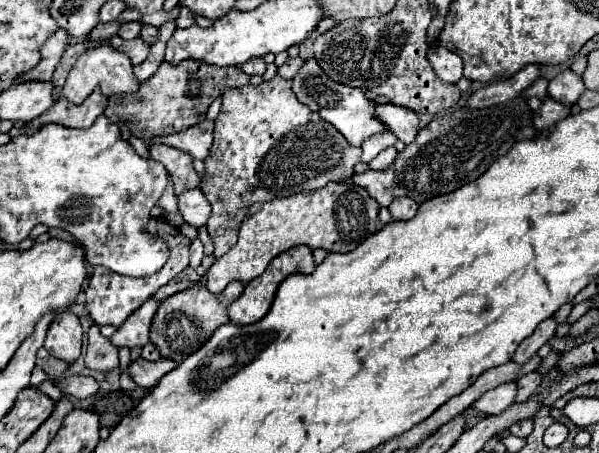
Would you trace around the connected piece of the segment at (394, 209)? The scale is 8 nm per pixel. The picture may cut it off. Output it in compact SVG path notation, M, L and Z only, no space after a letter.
M397 197L397 201L393 201L389 205L389 211L391 211L393 219L403 219L403 221L413 219L417 209L419 209L419 205L411 197Z

